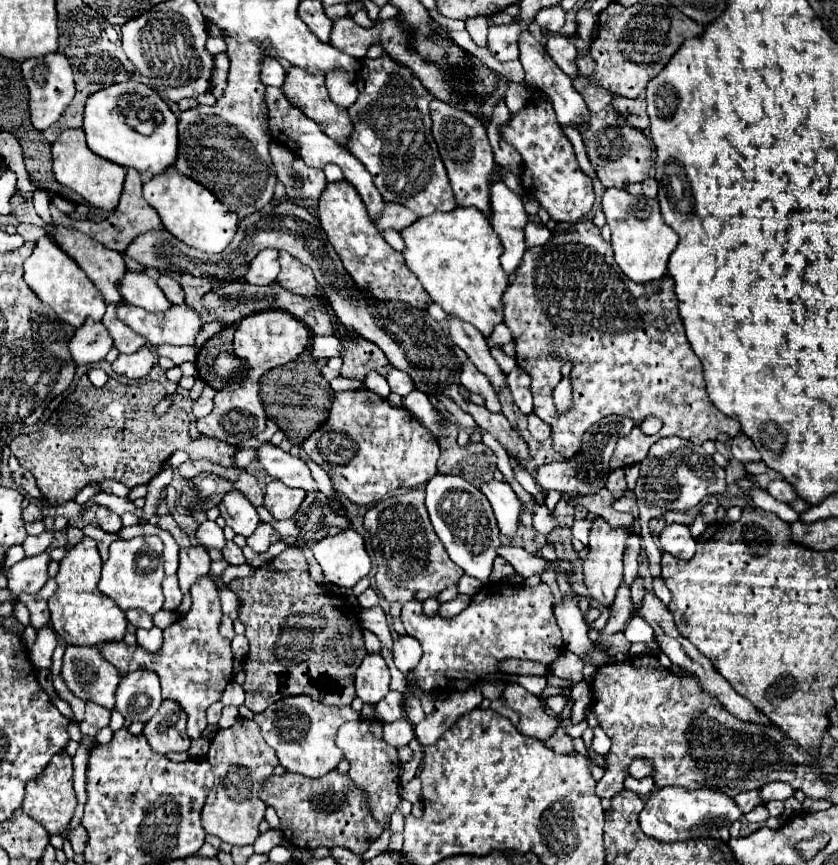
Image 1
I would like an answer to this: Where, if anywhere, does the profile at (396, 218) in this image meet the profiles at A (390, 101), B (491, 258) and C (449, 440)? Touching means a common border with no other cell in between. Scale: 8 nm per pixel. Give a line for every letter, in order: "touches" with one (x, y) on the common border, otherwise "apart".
A: touches (405, 206)
B: touches (411, 225)
C: apart

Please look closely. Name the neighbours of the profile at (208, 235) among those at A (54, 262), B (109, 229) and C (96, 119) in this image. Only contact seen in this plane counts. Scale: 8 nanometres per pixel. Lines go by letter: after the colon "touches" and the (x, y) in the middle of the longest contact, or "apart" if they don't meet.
A: apart
B: touches (152, 207)
C: touches (163, 170)

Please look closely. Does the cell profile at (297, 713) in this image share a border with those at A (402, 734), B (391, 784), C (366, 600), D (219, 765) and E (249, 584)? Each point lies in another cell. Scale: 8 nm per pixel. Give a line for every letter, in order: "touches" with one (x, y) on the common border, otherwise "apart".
A: apart
B: touches (337, 732)
C: apart
D: touches (265, 740)
E: touches (315, 699)

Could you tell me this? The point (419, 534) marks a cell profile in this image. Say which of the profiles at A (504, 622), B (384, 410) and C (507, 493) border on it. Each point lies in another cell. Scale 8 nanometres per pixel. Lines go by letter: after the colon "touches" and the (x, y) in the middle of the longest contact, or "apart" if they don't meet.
A: touches (413, 600)
B: touches (381, 499)
C: apart

